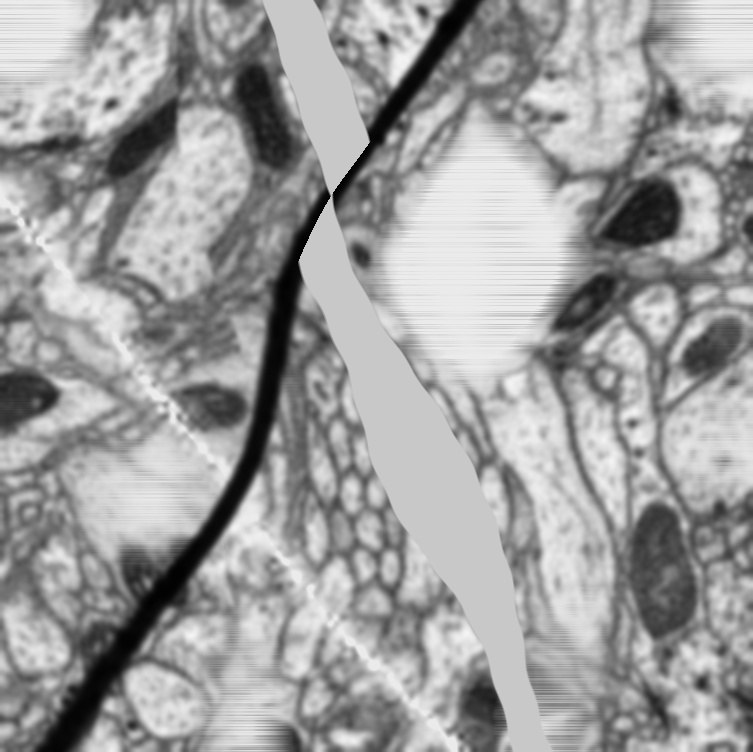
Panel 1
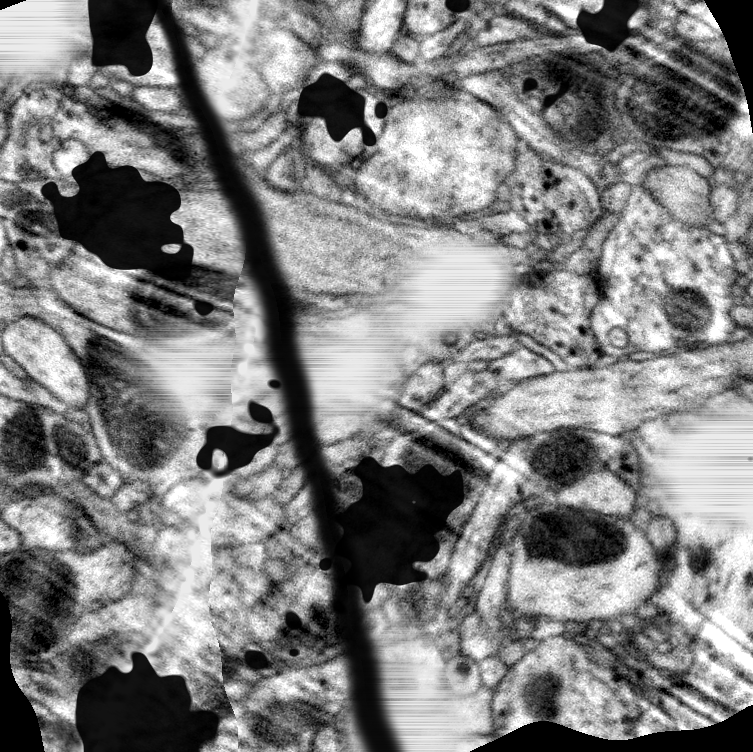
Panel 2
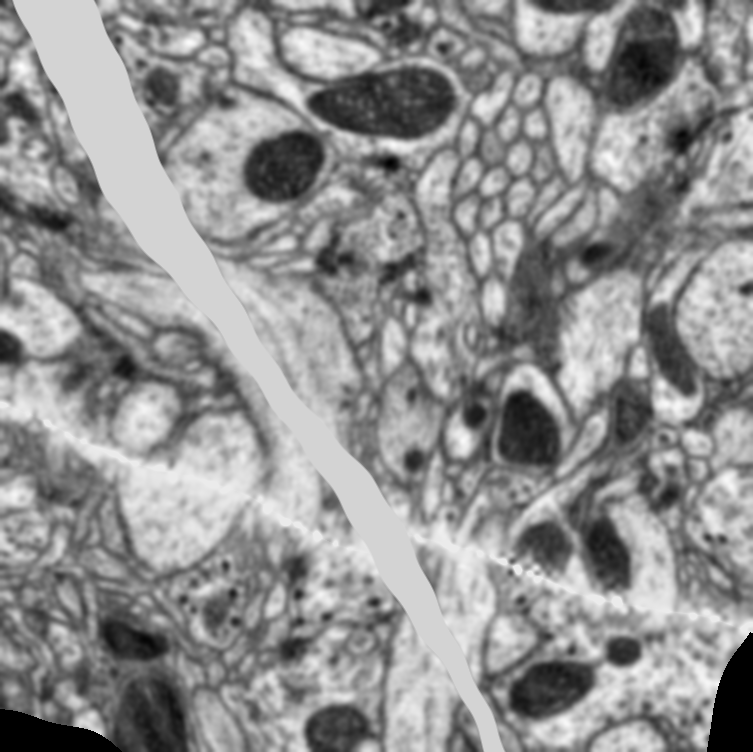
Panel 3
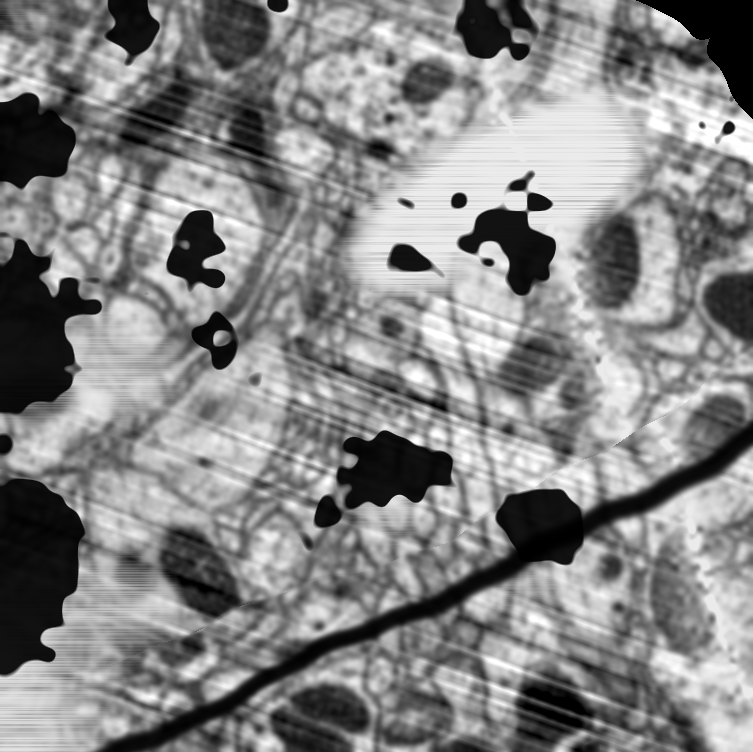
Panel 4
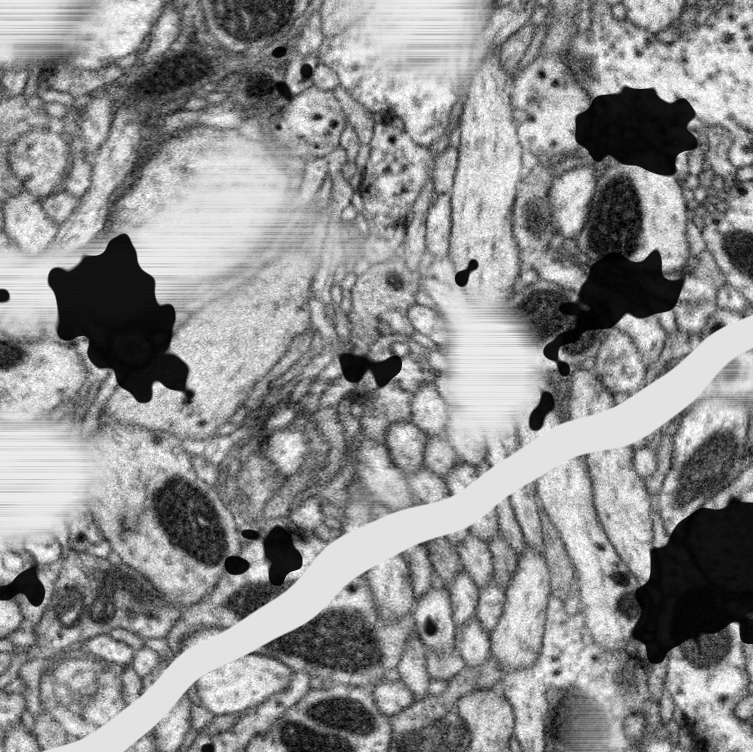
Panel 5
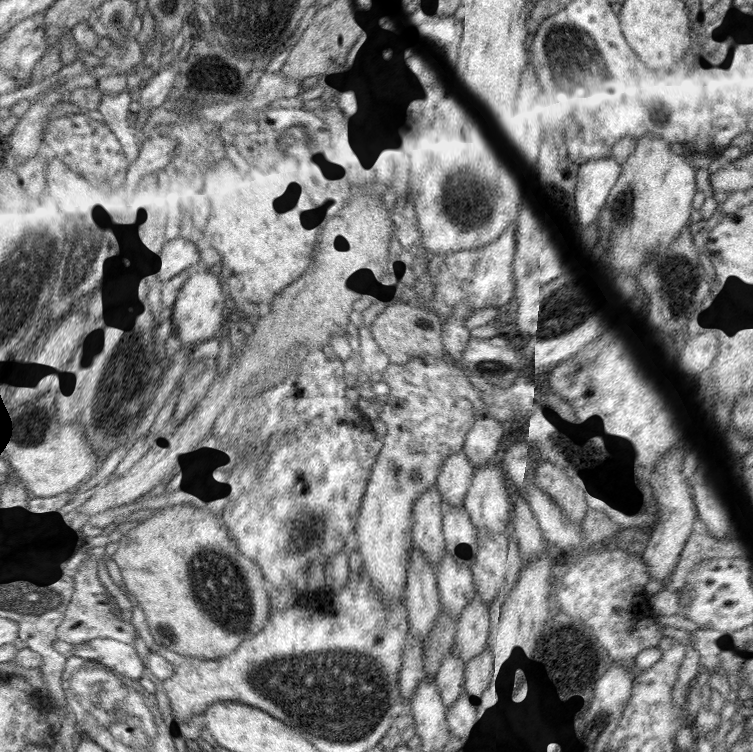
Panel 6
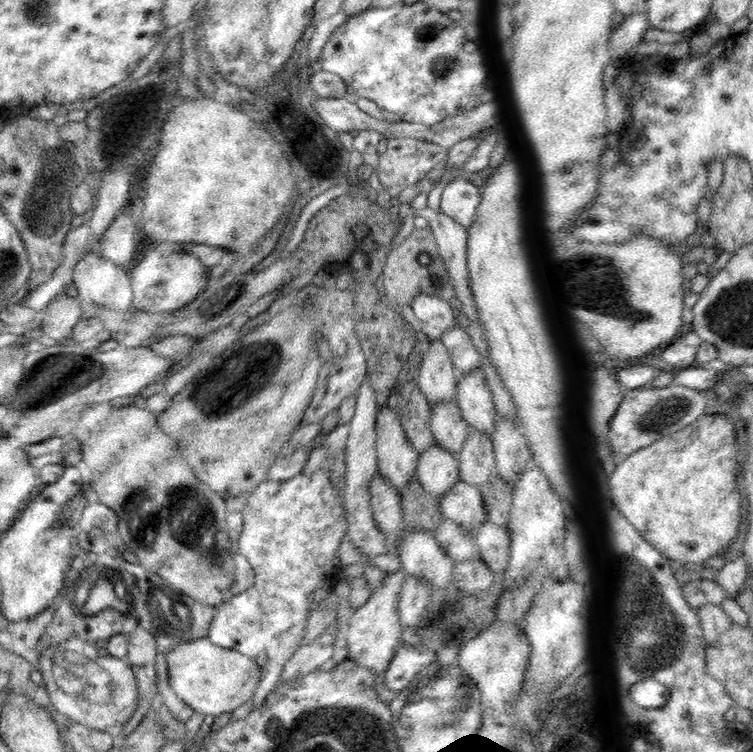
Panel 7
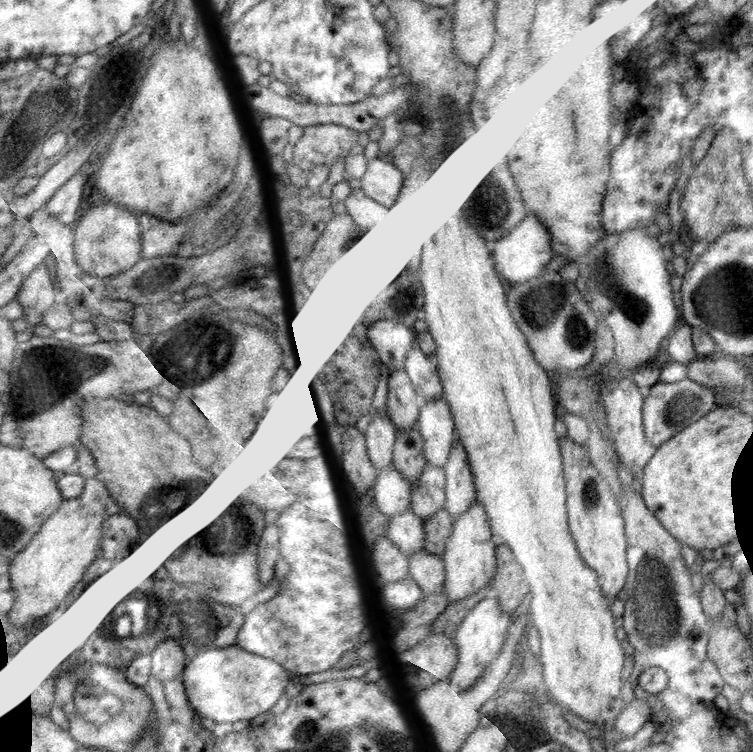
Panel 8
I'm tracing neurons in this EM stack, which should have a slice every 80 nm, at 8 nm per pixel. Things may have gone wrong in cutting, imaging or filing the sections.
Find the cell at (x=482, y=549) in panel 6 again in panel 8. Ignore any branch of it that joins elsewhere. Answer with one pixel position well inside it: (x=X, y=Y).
(x=428, y=493)

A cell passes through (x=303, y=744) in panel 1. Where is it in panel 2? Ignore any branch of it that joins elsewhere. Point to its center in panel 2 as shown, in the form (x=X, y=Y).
(x=37, y=444)

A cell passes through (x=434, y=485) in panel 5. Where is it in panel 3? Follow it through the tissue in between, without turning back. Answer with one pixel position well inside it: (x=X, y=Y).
(x=496, y=180)

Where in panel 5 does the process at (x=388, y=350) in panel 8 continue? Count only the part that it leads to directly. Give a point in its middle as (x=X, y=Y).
(x=425, y=320)

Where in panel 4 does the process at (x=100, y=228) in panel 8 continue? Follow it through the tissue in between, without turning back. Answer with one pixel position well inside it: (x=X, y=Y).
(x=135, y=330)

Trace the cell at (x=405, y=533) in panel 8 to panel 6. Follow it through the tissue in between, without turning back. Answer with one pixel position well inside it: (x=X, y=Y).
(x=472, y=631)

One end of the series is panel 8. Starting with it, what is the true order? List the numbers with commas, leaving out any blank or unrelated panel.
8, 7, 1, 4, 5, 2, 3, 6

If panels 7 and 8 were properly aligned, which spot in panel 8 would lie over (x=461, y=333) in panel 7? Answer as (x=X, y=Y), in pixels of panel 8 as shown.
(x=423, y=361)

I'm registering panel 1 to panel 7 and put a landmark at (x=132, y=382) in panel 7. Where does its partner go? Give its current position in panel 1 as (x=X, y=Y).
(x=93, y=412)

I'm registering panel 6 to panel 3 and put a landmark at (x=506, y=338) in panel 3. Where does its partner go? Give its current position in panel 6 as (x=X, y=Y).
(x=511, y=413)

